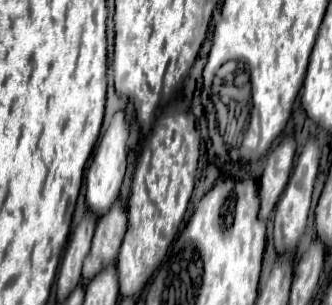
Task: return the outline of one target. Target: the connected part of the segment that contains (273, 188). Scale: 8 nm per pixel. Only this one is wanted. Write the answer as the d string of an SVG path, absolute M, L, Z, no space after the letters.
M285 137L271 153L267 155L267 165L261 177L259 185L259 197L261 197L261 211L259 217L267 221L271 213L275 211L275 205L287 185L287 179L293 169L293 157L295 157L295 141L293 137Z

